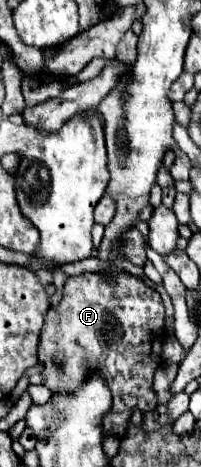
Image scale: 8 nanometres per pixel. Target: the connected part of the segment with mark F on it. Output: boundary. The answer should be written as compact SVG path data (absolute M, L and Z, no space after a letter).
M95 272L69 276L63 286L61 304L45 318L39 340L39 362L45 364L45 386L59 394L75 392L85 380L87 368L103 372L113 392L113 410L105 416L103 426L105 432L123 436L135 406L149 412L157 404L151 382L161 364L165 308L155 288L149 288L141 278L127 272L123 274L123 282L115 284L115 296L111 292L113 288L99 274L95 276Z

